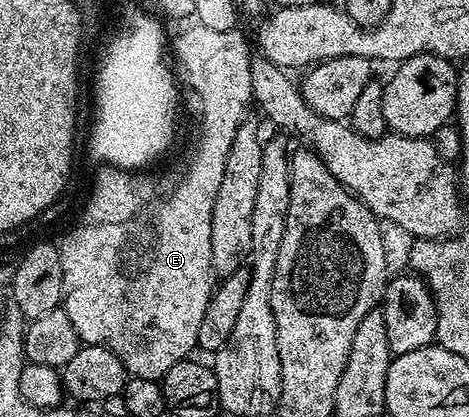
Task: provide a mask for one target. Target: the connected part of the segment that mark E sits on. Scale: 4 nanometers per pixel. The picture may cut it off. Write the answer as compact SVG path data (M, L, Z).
M198 23L192 24L192 29L187 29L179 38L174 38L173 41L173 65L177 70L177 77L184 86L188 85L193 92L199 96L199 109L203 114L199 117L199 138L195 141L195 153L191 153L184 159L183 165L175 165L172 169L167 169L164 173L151 173L153 171L128 171L125 169L103 167L101 171L95 177L95 182L91 185L91 194L87 197L87 206L83 209L83 214L79 217L79 222L64 235L63 238L57 241L59 246L59 254L61 255L61 271L63 272L63 299L61 302L61 308L63 308L69 315L69 323L73 323L73 327L77 331L80 342L84 345L100 345L105 347L109 351L113 351L113 355L117 355L117 359L121 359L121 363L127 369L128 374L133 377L140 377L141 379L153 379L154 381L162 382L163 376L169 371L169 367L173 367L177 363L188 360L192 356L191 352L196 352L199 340L197 339L197 330L201 328L201 319L205 319L205 311L209 307L209 299L213 292L213 266L211 260L213 259L213 247L211 246L211 220L213 219L213 211L215 210L215 204L217 203L217 191L221 191L221 179L225 179L225 167L227 166L227 156L229 151L233 147L233 139L237 135L240 125L243 124L245 118L248 116L247 104L250 106L253 101L253 94L251 92L251 66L253 64L253 56L251 57L251 49L247 46L245 38L239 34L239 31L230 29L229 31L209 31L209 27L200 25Z

